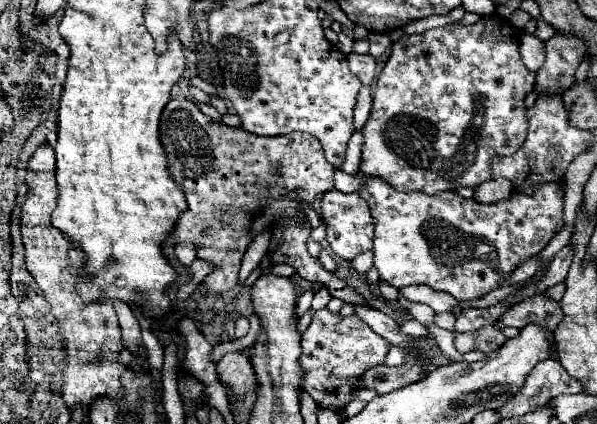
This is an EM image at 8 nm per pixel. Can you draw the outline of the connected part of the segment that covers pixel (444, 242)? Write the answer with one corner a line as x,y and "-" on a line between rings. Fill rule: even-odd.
361,170
353,176
363,182
359,194
369,202
373,214
373,254
375,268
379,270
379,284
387,282
397,290
411,284
427,284
435,290
453,294
461,302
481,298
511,274
515,266
539,254
551,236
563,226
563,190
557,184
541,184
533,196
511,194
511,198
497,204
479,204
475,200
465,200
455,192
441,192
437,196
425,192
397,192
395,188
389,188
385,180
365,176

